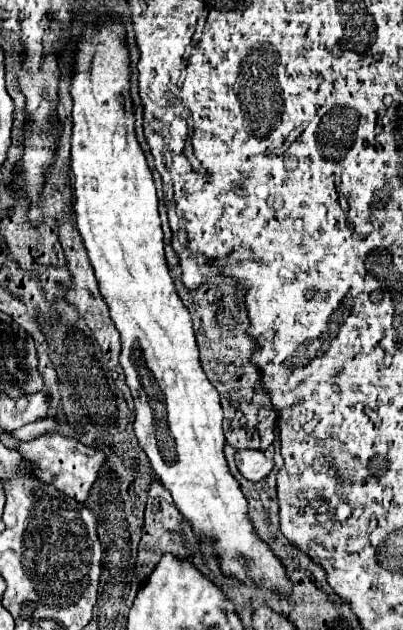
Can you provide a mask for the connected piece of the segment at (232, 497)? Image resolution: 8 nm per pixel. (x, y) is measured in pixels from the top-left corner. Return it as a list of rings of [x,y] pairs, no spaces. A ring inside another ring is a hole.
[[[113,23],[113,25],[105,25],[105,27],[85,27],[83,29],[83,39],[79,43],[79,53],[75,55],[75,75],[71,79],[71,97],[73,97],[73,139],[71,139],[71,173],[73,173],[73,193],[75,193],[75,221],[77,221],[77,229],[83,237],[83,243],[85,243],[85,249],[87,249],[87,255],[89,255],[89,261],[95,269],[95,277],[99,281],[99,289],[101,289],[101,295],[109,307],[109,313],[111,313],[111,319],[121,335],[121,357],[119,357],[119,363],[125,371],[125,381],[131,389],[131,395],[133,395],[133,401],[135,401],[135,423],[133,423],[133,429],[135,429],[135,437],[141,445],[141,449],[147,453],[149,457],[149,463],[155,471],[155,475],[159,477],[159,481],[163,483],[163,487],[171,493],[173,501],[175,501],[175,507],[181,511],[181,515],[191,523],[193,531],[197,537],[205,537],[213,543],[213,553],[217,557],[217,563],[221,567],[221,573],[225,577],[231,577],[235,581],[241,581],[241,583],[247,583],[251,585],[253,581],[257,581],[257,585],[269,589],[271,593],[279,595],[279,597],[289,597],[291,595],[291,581],[287,581],[287,569],[283,565],[283,561],[273,555],[273,551],[269,549],[269,545],[255,533],[253,529],[253,523],[251,523],[251,517],[249,517],[249,505],[247,505],[247,499],[245,495],[241,493],[239,489],[239,483],[233,479],[233,475],[229,473],[229,467],[227,467],[227,461],[225,461],[225,455],[223,455],[223,447],[225,447],[225,435],[223,435],[223,409],[219,405],[219,393],[215,391],[215,387],[211,385],[211,381],[207,381],[207,375],[203,373],[201,369],[201,361],[199,361],[199,349],[197,349],[197,341],[195,341],[195,331],[193,331],[193,325],[191,325],[191,315],[187,311],[187,307],[181,303],[177,291],[175,291],[175,285],[173,285],[173,279],[169,275],[169,267],[167,267],[167,261],[165,261],[165,253],[163,253],[163,231],[161,231],[161,219],[159,219],[159,213],[157,213],[157,195],[155,195],[155,183],[153,183],[153,177],[151,177],[151,171],[147,167],[147,159],[135,139],[135,129],[133,129],[133,105],[131,105],[131,99],[129,99],[129,51],[125,47],[125,31],[119,23]],[[155,407],[165,407],[165,417],[159,413],[155,413]],[[249,571],[255,571],[253,577],[249,577]]]

